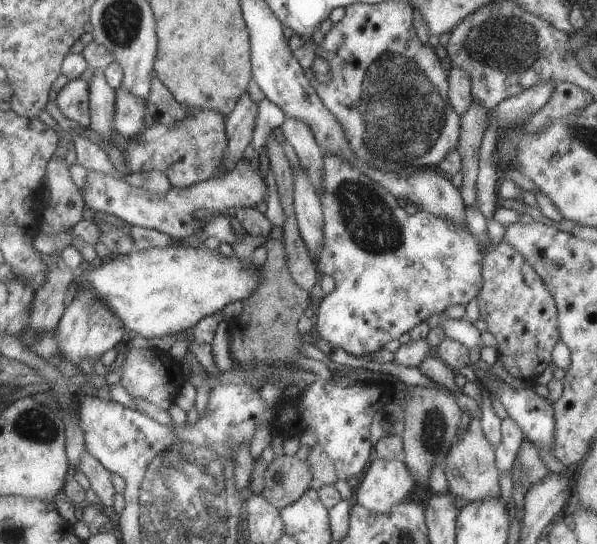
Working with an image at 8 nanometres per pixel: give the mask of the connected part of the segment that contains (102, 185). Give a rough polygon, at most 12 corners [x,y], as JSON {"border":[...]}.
{"border":[[242,159],[220,178],[164,196],[87,170],[81,196],[96,214],[176,240],[202,208],[258,206],[259,170]]}

